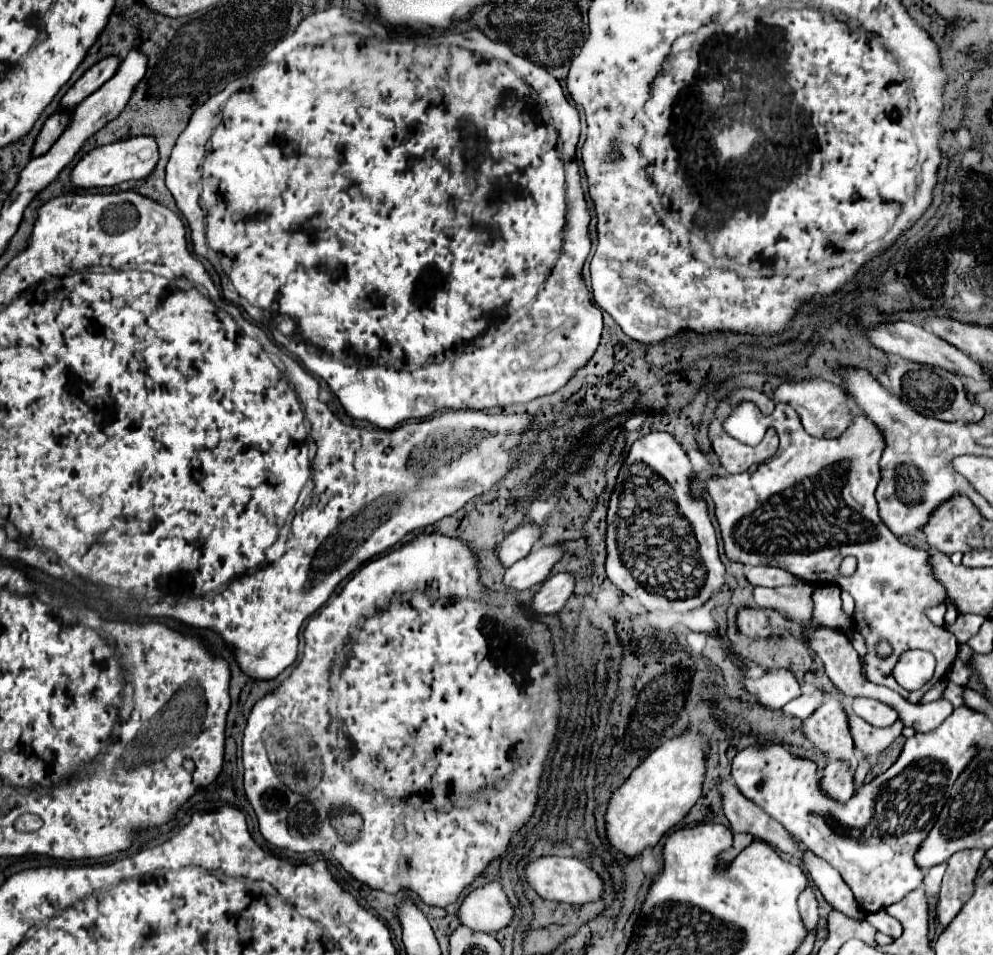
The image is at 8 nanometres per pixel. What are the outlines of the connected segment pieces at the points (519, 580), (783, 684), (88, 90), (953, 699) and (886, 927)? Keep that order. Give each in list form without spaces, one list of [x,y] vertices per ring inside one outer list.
[[[541,545],[539,549],[531,551],[527,557],[519,559],[505,571],[503,585],[513,591],[523,591],[533,585],[539,585],[541,581],[545,581],[559,557],[561,551],[557,549],[557,545]]]
[[[767,669],[759,679],[743,677],[741,687],[757,705],[773,711],[801,695],[799,683],[789,669]]]
[[[107,57],[103,61],[99,61],[97,65],[93,65],[79,81],[75,81],[75,85],[61,97],[61,105],[59,109],[75,109],[87,95],[95,93],[105,81],[109,81],[115,71],[119,67],[119,59],[117,57]]]
[[[947,681],[947,687],[945,687],[945,693],[943,693],[943,697],[945,697],[949,703],[953,703],[953,705],[963,705],[961,693],[963,693],[963,687],[955,685],[953,681]]]
[[[879,911],[879,913],[873,913],[873,915],[867,915],[867,921],[869,921],[877,931],[887,933],[887,935],[891,935],[891,937],[895,937],[895,939],[903,933],[903,925],[901,925],[897,919],[889,917],[885,911]]]

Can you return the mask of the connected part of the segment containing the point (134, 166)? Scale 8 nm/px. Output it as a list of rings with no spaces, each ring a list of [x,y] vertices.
[[[131,137],[125,141],[117,141],[117,143],[109,143],[109,145],[101,145],[91,149],[89,153],[85,153],[79,163],[71,169],[71,183],[79,189],[101,189],[101,187],[115,187],[123,181],[129,179],[143,179],[147,177],[155,163],[157,163],[159,155],[157,155],[157,143],[153,141],[153,137]]]

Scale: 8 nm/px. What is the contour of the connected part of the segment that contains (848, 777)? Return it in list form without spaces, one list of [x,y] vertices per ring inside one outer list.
[[[827,763],[827,767],[823,769],[821,777],[819,777],[819,785],[821,789],[833,797],[833,801],[849,801],[849,797],[853,795],[853,775],[847,771],[847,767],[843,763]]]

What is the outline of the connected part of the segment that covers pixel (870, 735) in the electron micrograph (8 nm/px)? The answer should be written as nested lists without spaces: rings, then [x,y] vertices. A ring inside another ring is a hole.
[[[839,693],[839,697],[841,697],[841,701],[845,701],[845,713],[849,713],[849,729],[853,733],[855,747],[859,749],[859,753],[863,753],[863,757],[867,757],[867,759],[877,757],[881,751],[885,751],[893,743],[893,739],[897,739],[901,735],[901,729],[903,729],[901,719],[897,719],[889,727],[877,729],[853,713],[849,697],[845,697],[843,693]]]

